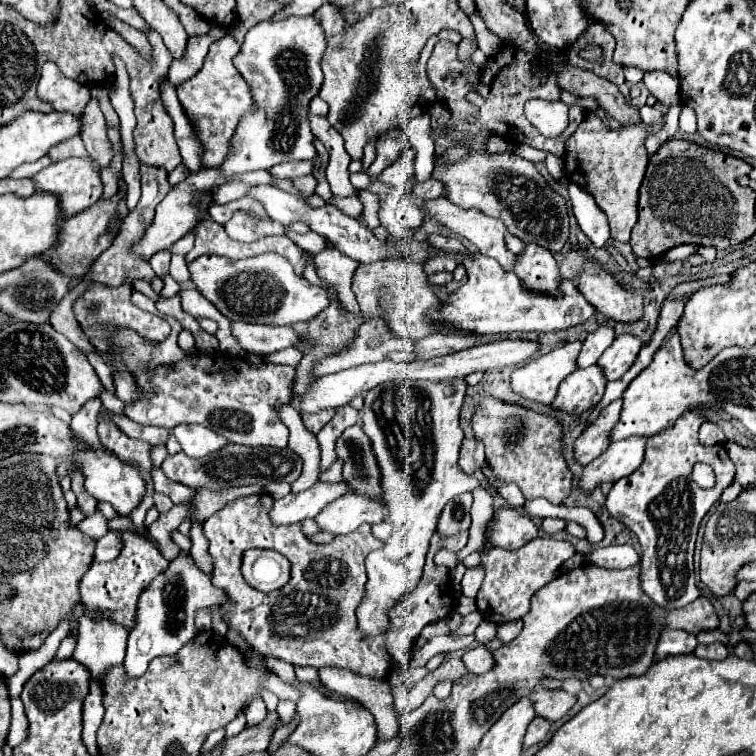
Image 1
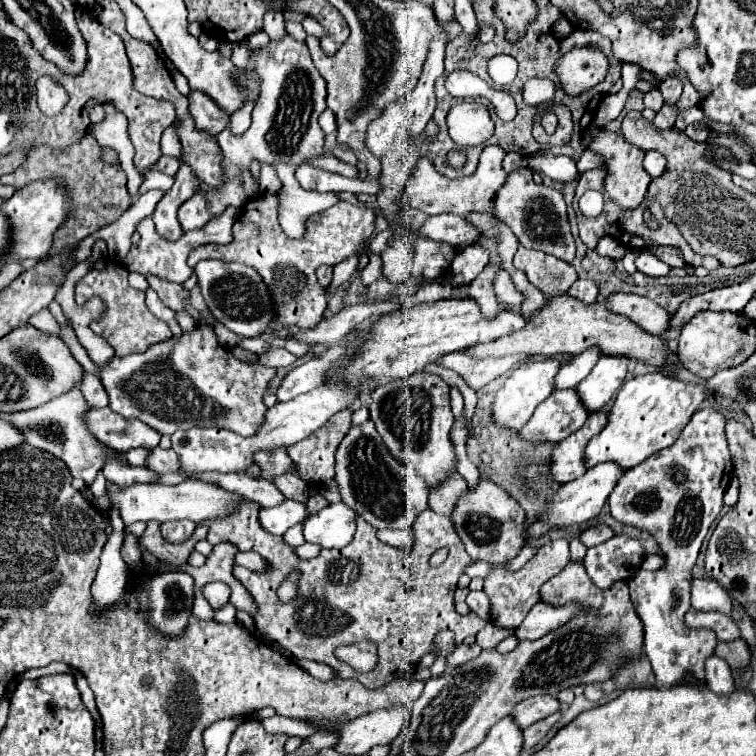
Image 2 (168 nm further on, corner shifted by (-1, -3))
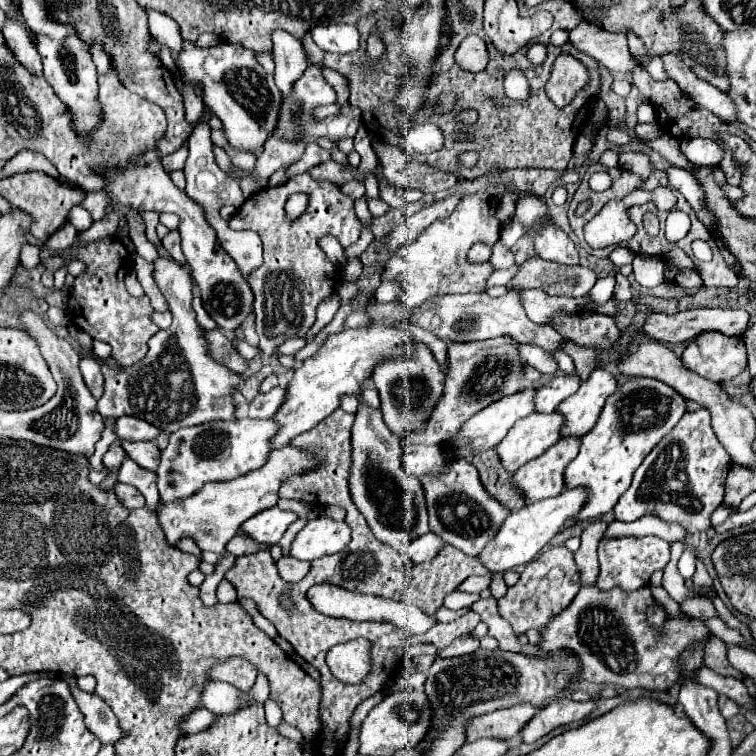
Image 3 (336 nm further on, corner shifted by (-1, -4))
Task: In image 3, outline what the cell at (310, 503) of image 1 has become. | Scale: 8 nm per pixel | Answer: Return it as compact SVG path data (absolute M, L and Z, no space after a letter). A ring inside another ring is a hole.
M271 507L271 509L265 509L257 515L253 515L251 519L247 519L239 533L241 535L249 535L251 539L259 541L259 543L269 543L269 545L275 545L279 543L279 539L283 537L285 529L295 521L299 519L297 513L293 511L283 511L279 507Z

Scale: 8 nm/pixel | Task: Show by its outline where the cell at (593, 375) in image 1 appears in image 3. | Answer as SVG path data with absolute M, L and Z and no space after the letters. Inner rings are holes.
M535 411L525 419L519 419L497 445L497 453L507 471L517 471L521 465L553 447L561 439L561 423L565 423L565 417L561 417L559 411Z

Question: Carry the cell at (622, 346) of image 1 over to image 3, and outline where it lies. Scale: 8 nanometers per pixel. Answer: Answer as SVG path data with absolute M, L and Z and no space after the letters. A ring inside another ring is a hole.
M593 369L589 379L581 383L579 391L559 405L559 411L565 415L563 437L589 433L601 415L605 399L615 391L617 379L605 369Z

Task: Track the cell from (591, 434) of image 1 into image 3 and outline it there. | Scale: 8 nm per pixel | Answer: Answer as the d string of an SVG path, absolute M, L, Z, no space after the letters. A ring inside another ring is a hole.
M561 439L561 443L555 443L515 473L515 487L523 491L529 503L559 495L565 489L565 467L577 457L581 439Z

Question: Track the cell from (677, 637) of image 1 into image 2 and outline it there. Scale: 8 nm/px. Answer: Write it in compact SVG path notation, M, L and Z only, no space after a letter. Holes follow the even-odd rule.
M701 408L693 414L691 422L683 428L681 436L669 448L659 450L645 462L637 464L633 470L627 470L619 478L613 492L609 494L609 506L611 506L613 518L623 524L631 524L631 526L637 526L641 530L655 534L657 542L661 544L661 548L665 552L665 560L667 560L667 566L663 570L657 570L657 572L639 570L637 578L633 578L633 582L629 582L633 606L637 610L637 616L643 622L643 630L645 630L645 646L643 648L651 660L651 666L653 666L653 672L657 678L657 684L655 684L657 688L671 688L679 682L685 682L689 676L695 678L697 682L705 682L705 660L707 660L707 656L713 654L713 650L717 646L717 636L709 628L691 630L685 624L683 616L691 606L691 602L689 602L689 598L691 598L691 584L689 584L691 568L697 560L699 548L703 544L703 538L709 532L709 526L713 524L713 520L719 516L719 512L723 508L723 494L725 494L731 478L733 478L733 464L729 462L729 448L725 442L725 416L713 408Z

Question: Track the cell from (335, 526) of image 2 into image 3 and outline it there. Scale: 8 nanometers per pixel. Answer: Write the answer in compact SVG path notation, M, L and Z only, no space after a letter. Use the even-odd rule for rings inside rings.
M331 517L311 519L293 539L291 555L301 561L315 561L325 555L335 555L349 545L351 531L345 521L335 521Z

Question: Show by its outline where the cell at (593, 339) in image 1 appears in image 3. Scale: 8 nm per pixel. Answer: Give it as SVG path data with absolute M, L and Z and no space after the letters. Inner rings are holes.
M557 373L551 381L547 381L545 385L541 385L537 389L535 409L541 411L541 413L555 411L565 397L569 397L569 395L573 395L577 391L579 385L581 385L579 373L573 373L573 375Z

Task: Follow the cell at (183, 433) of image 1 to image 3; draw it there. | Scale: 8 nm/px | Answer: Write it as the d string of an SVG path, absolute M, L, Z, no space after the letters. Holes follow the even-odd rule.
M245 417L237 421L215 421L175 431L167 449L161 453L161 463L157 469L161 501L169 503L183 499L199 491L207 481L229 481L263 467L271 455L269 441L273 435L277 435L277 427L279 423L275 419Z

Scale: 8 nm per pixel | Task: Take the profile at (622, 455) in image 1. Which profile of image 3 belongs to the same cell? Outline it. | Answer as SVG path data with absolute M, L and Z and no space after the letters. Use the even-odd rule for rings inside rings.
M573 487L573 489L565 489L563 493L559 493L555 497L525 505L517 513L511 513L505 519L499 533L487 543L487 547L479 555L481 563L491 573L503 573L507 569L515 569L517 565L527 565L549 543L549 539L553 539L557 533L561 533L565 529L565 523L569 519L577 517L577 511L581 511L585 499L587 499L585 487Z

